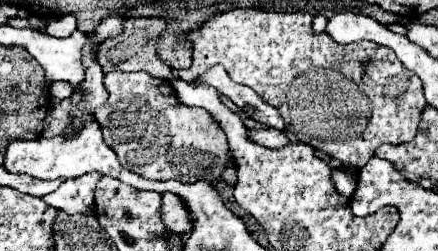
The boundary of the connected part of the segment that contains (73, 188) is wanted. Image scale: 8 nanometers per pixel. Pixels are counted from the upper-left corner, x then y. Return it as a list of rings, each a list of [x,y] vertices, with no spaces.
[[[90,173],[78,179],[66,179],[54,193],[44,199],[66,213],[94,213],[94,187],[102,175]]]

